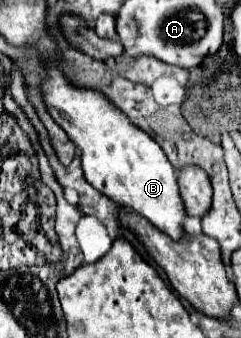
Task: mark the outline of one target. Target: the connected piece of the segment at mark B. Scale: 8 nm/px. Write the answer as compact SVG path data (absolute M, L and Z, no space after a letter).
M56 68L48 70L42 90L48 112L82 152L82 170L86 180L116 204L132 208L136 214L144 216L174 242L182 240L188 212L178 192L176 170L168 162L160 144L156 144L156 140L152 140L140 128L132 126L130 120L106 96L70 86Z

